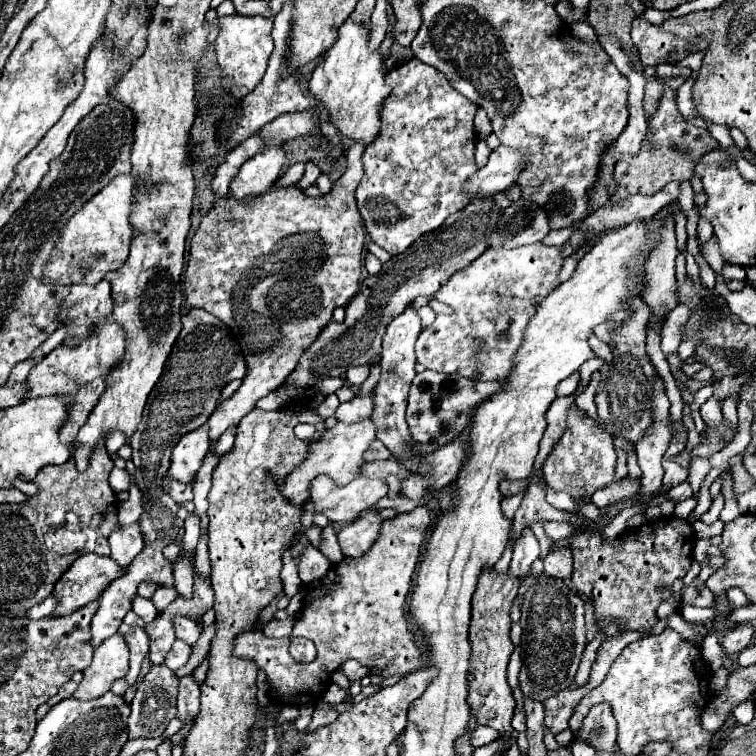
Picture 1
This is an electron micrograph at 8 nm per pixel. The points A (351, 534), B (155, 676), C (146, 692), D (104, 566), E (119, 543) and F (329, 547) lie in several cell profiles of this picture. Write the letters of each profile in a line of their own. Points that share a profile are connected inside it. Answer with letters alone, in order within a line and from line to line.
A
B C
D
E
F

